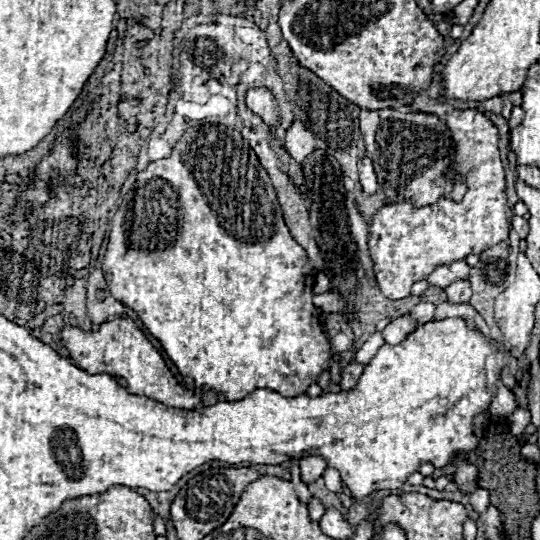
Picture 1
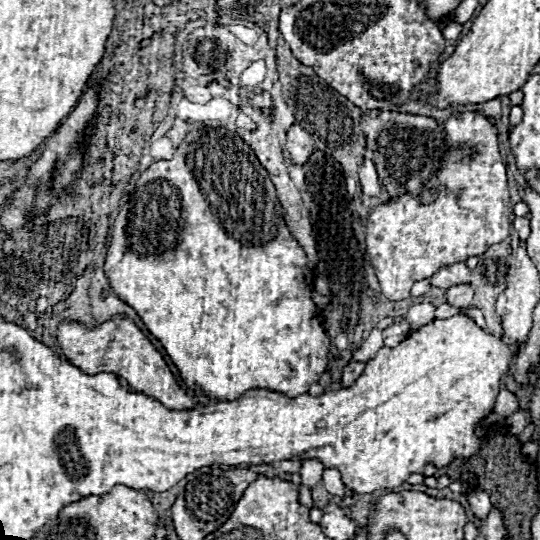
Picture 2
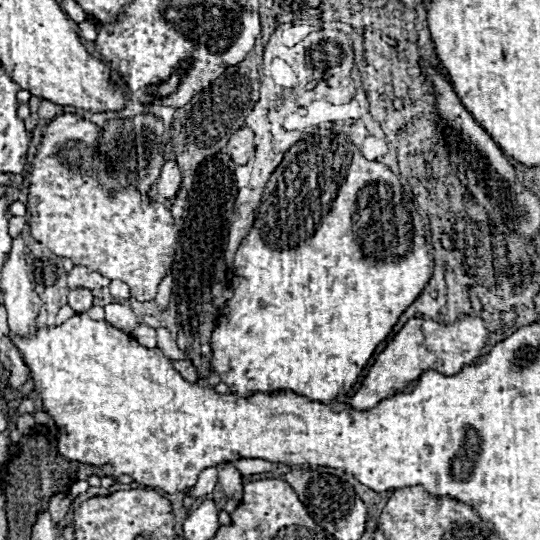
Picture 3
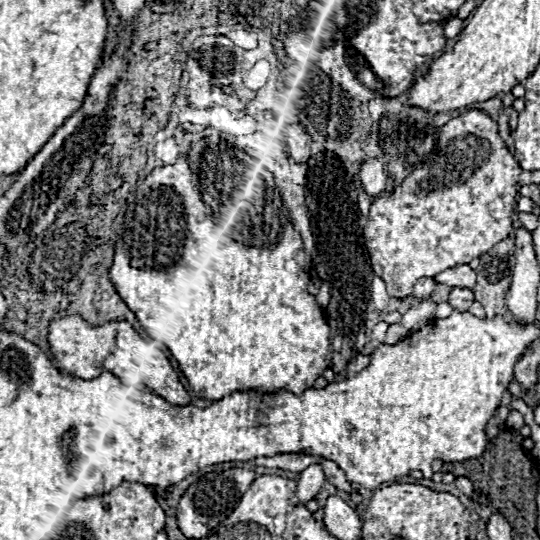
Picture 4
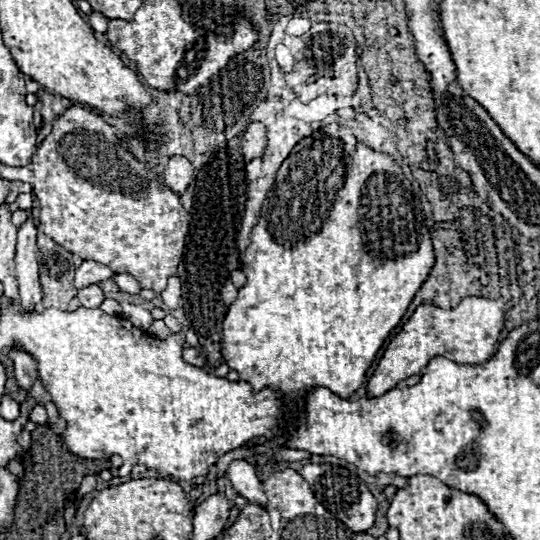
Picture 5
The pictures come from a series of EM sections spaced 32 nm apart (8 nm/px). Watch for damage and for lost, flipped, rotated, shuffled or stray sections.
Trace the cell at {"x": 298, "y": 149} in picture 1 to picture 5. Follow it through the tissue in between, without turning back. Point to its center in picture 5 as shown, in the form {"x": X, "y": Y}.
{"x": 253, "y": 142}

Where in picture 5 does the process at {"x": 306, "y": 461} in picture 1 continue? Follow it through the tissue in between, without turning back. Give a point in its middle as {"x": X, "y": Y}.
{"x": 243, "y": 477}

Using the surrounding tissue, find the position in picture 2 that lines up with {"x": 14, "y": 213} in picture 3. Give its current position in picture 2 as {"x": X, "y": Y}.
{"x": 525, "y": 213}

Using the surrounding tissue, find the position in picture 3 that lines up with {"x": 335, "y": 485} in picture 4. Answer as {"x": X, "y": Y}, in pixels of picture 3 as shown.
{"x": 206, "y": 489}

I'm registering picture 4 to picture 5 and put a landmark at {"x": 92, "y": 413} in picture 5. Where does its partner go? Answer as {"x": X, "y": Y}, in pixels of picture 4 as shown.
{"x": 460, "y": 418}

